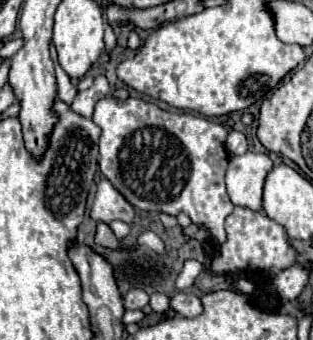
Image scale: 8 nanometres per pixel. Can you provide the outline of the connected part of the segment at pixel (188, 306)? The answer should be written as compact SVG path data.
M179 291L171 297L171 309L183 317L197 317L201 315L201 299L191 291Z

